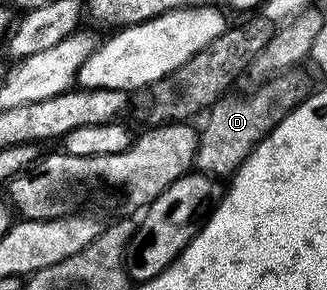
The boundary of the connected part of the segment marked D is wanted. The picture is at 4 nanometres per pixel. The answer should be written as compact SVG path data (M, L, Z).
M297 72L276 74L262 85L256 85L251 90L252 94L247 94L244 98L224 96L211 106L206 115L207 123L201 126L199 151L195 157L194 169L212 176L234 175L239 165L255 151L261 139L268 138L273 128L281 124L283 117L307 97L307 78L303 74L295 73Z

